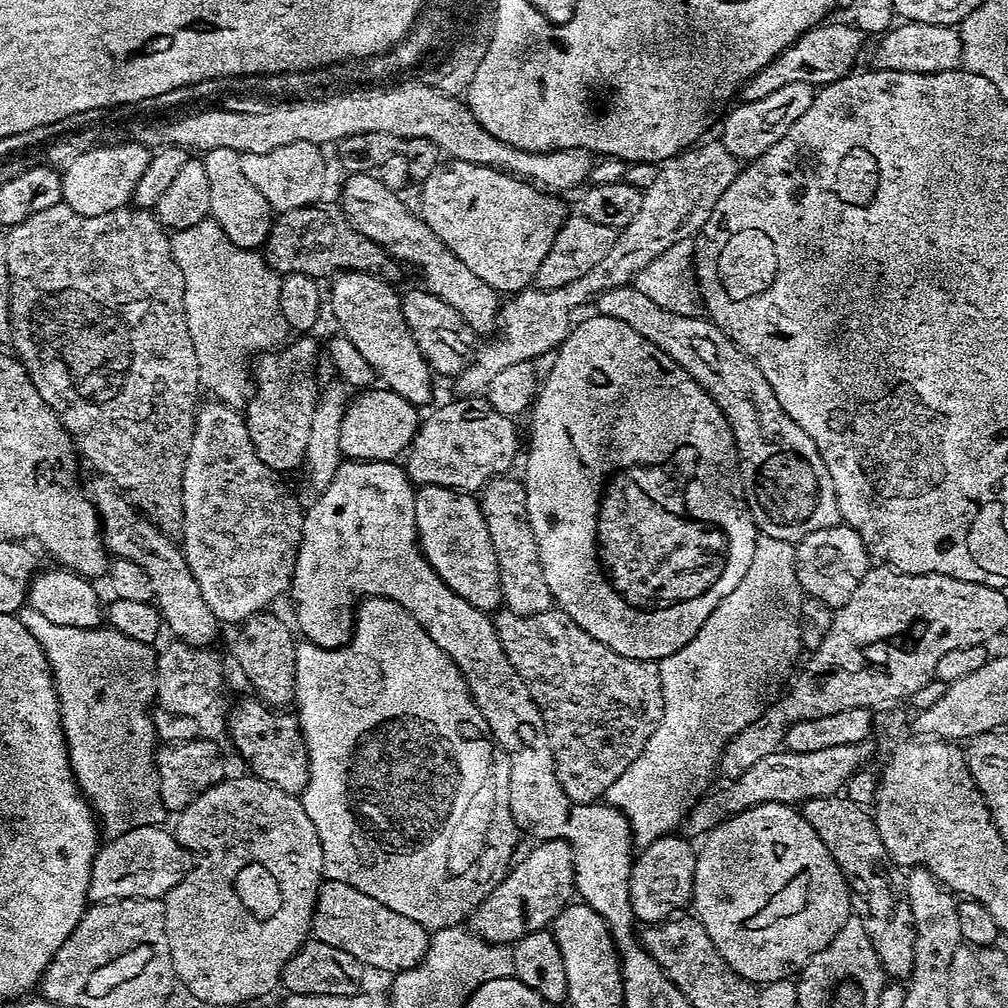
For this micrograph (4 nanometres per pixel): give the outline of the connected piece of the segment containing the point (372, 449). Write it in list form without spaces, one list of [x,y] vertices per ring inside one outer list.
[[[371,388],[359,393],[349,403],[343,416],[339,448],[345,459],[391,460],[406,449],[419,428],[419,409],[410,401],[385,388]]]

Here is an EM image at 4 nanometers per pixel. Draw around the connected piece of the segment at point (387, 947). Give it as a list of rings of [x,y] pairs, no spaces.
[[[325,879],[316,895],[316,905],[312,911],[310,932],[313,937],[326,946],[338,946],[346,954],[354,954],[365,969],[377,968],[380,972],[405,972],[420,963],[428,950],[429,929],[423,928],[414,918],[397,914],[390,906],[374,902],[370,894],[354,890],[346,882]]]

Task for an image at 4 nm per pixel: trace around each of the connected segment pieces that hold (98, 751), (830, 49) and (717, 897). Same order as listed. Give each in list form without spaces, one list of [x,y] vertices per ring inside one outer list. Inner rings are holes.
[[[29,607],[21,611],[19,617],[22,626],[26,626],[26,630],[30,630],[30,634],[34,634],[36,641],[44,647],[56,687],[56,698],[60,703],[60,725],[68,744],[72,774],[76,777],[76,785],[84,793],[84,799],[92,805],[99,831],[111,838],[138,826],[163,825],[166,813],[158,794],[154,759],[158,741],[148,708],[148,703],[153,703],[156,694],[157,653],[153,645],[134,642],[134,638],[107,626],[58,626],[55,622],[46,622],[43,614]]]
[[[821,22],[815,28],[811,28],[809,32],[803,32],[786,50],[782,50],[780,56],[773,58],[769,64],[762,66],[762,70],[758,70],[758,74],[754,74],[744,81],[742,85],[743,99],[767,98],[770,94],[774,94],[774,90],[782,90],[782,86],[790,82],[806,82],[813,86],[823,86],[835,80],[840,80],[853,71],[857,67],[856,59],[860,56],[860,43],[865,43],[866,40],[864,33],[854,30],[852,25],[847,22],[839,22],[840,24],[828,23]]]
[[[763,804],[754,806],[750,810],[742,810],[737,816],[732,816],[726,822],[722,822],[713,832],[703,837],[701,844],[704,845],[699,845],[696,854],[694,886],[692,887],[691,907],[694,909],[694,915],[702,922],[706,934],[710,934],[710,942],[714,942],[718,954],[722,954],[724,961],[738,975],[751,980],[757,986],[795,977],[800,969],[805,968],[812,961],[814,954],[818,954],[829,944],[834,934],[838,934],[838,930],[842,930],[849,916],[853,915],[852,894],[848,890],[847,882],[844,881],[842,870],[834,862],[830,850],[822,846],[822,838],[814,830],[814,826],[810,826],[810,822],[806,822],[806,818],[795,807],[786,804]]]

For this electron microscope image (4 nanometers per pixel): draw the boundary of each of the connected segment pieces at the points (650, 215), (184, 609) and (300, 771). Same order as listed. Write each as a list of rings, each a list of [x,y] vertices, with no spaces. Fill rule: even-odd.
[[[719,139],[707,140],[684,149],[683,152],[670,157],[657,167],[654,182],[650,182],[650,186],[643,189],[642,206],[638,210],[638,215],[634,217],[634,222],[630,222],[630,226],[619,229],[614,246],[610,246],[606,258],[602,258],[602,262],[598,262],[598,266],[594,266],[594,270],[590,270],[590,274],[586,274],[582,278],[574,278],[574,282],[566,282],[566,286],[558,286],[557,288],[529,286],[524,291],[515,293],[509,299],[512,301],[505,308],[503,305],[499,309],[498,331],[491,338],[485,339],[481,343],[484,344],[481,348],[479,345],[475,349],[472,363],[468,364],[466,370],[462,370],[454,379],[451,376],[435,377],[431,403],[436,408],[441,408],[455,400],[466,400],[470,396],[480,396],[487,393],[490,378],[494,378],[494,374],[498,374],[505,366],[514,366],[514,362],[535,361],[536,356],[546,355],[545,357],[547,357],[549,354],[555,353],[574,327],[572,311],[575,308],[580,308],[583,304],[591,305],[596,297],[601,296],[606,290],[614,290],[623,284],[632,284],[634,277],[644,267],[649,266],[650,262],[654,262],[664,251],[669,250],[670,246],[682,242],[683,239],[695,238],[702,230],[702,226],[706,226],[706,218],[710,218],[710,210],[714,210],[714,206],[718,206],[718,198],[722,198],[722,194],[726,194],[730,182],[734,182],[734,178],[738,178],[742,167],[740,159],[734,154],[730,154],[730,150],[726,150],[726,146]]]
[[[96,478],[90,488],[90,499],[96,505],[96,515],[102,525],[102,535],[107,548],[113,557],[138,562],[150,578],[150,590],[160,619],[173,632],[177,641],[195,648],[208,648],[216,640],[222,629],[221,621],[206,606],[198,582],[186,562],[181,545],[171,537],[165,536],[156,525],[149,522],[147,516],[134,507],[127,496],[121,494],[116,485],[103,478]]]
[[[255,698],[240,700],[228,712],[228,736],[237,754],[248,763],[247,771],[251,775],[278,786],[278,790],[286,790],[286,794],[299,797],[310,778],[308,751],[297,717],[284,715],[288,714],[273,710]]]

